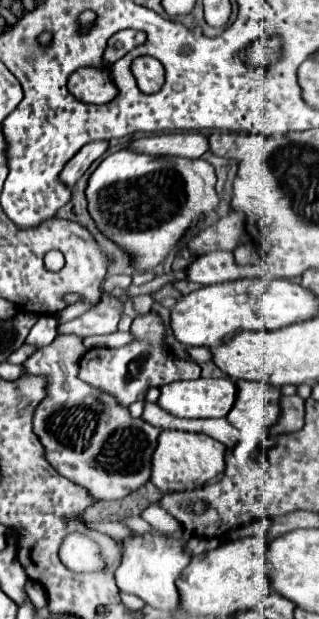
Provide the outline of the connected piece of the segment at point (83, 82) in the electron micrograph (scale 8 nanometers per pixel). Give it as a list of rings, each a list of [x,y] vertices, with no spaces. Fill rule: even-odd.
[[[96,66],[78,68],[68,80],[68,90],[82,102],[90,104],[112,102],[112,98],[118,96],[118,88],[112,84],[106,72],[108,70]]]

